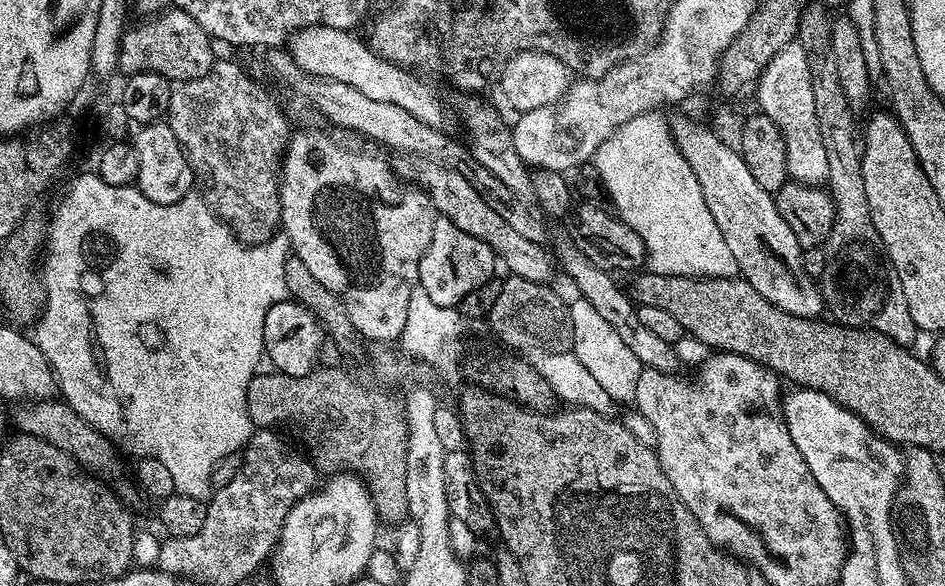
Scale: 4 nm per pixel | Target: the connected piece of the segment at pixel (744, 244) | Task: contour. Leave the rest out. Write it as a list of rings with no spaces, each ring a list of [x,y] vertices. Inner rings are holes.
[[[728,143],[723,150],[717,152],[688,152],[688,157],[684,160],[690,166],[690,170],[694,170],[698,186],[702,186],[702,198],[706,198],[706,206],[710,206],[714,222],[718,222],[724,234],[729,237],[731,253],[734,254],[737,267],[750,286],[786,314],[796,315],[802,319],[817,319],[821,315],[819,312],[825,311],[824,295],[820,293],[817,281],[809,277],[804,269],[804,252],[798,238],[782,218],[773,193],[758,186],[754,174],[750,174],[750,166],[746,166],[739,151]]]

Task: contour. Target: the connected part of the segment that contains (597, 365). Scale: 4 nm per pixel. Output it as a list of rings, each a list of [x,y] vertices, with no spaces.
[[[583,298],[577,299],[576,305],[571,305],[571,315],[577,320],[576,328],[576,351],[575,356],[578,362],[582,362],[582,366],[586,366],[586,370],[590,370],[596,381],[601,383],[606,389],[606,394],[610,394],[610,398],[614,398],[617,405],[624,406],[632,399],[637,399],[638,393],[642,388],[642,365],[639,358],[627,346],[626,342],[618,336],[617,330],[602,315],[598,314],[594,306]]]

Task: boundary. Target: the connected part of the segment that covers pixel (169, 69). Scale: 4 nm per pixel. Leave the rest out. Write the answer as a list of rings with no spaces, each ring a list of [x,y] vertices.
[[[169,7],[145,20],[148,20],[145,24],[140,24],[137,28],[129,27],[124,32],[120,40],[119,71],[124,71],[124,74],[153,72],[154,74],[162,74],[167,80],[173,82],[197,80],[202,78],[202,74],[206,74],[212,69],[213,64],[218,59],[218,53],[212,49],[214,41],[206,30],[202,30],[202,26],[198,26],[198,22],[194,22],[194,18],[190,18],[190,14],[186,14],[181,8]]]

